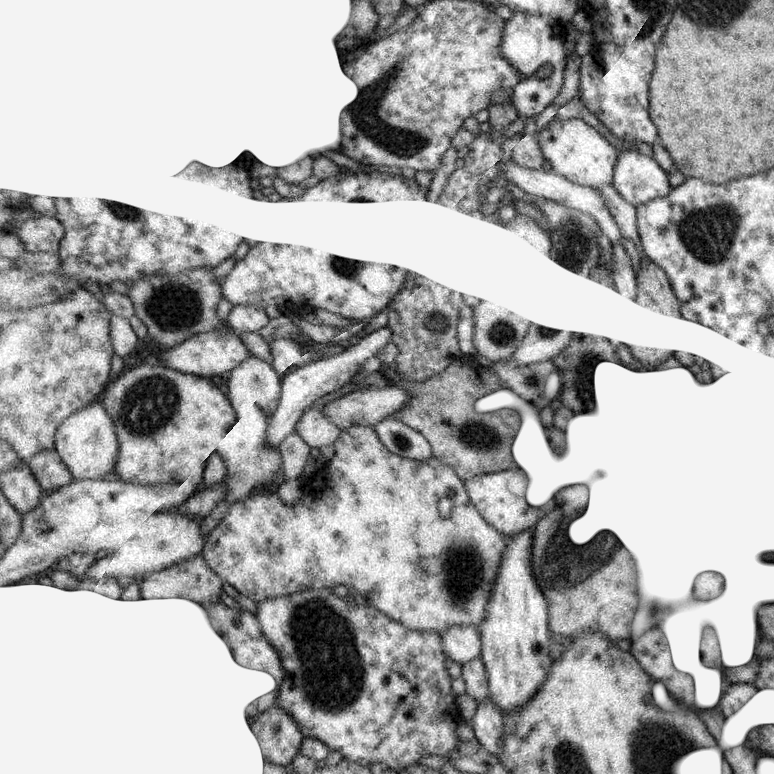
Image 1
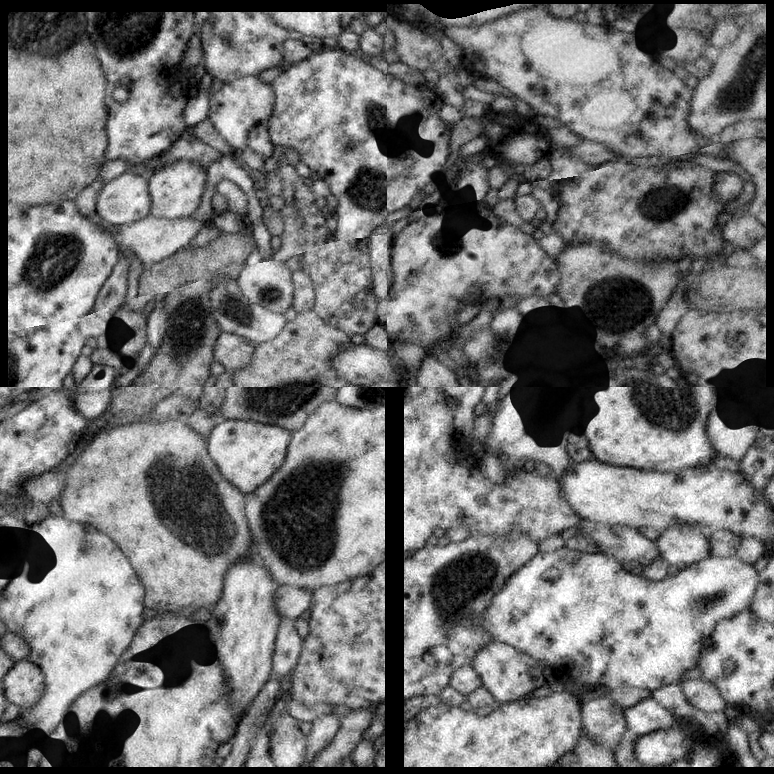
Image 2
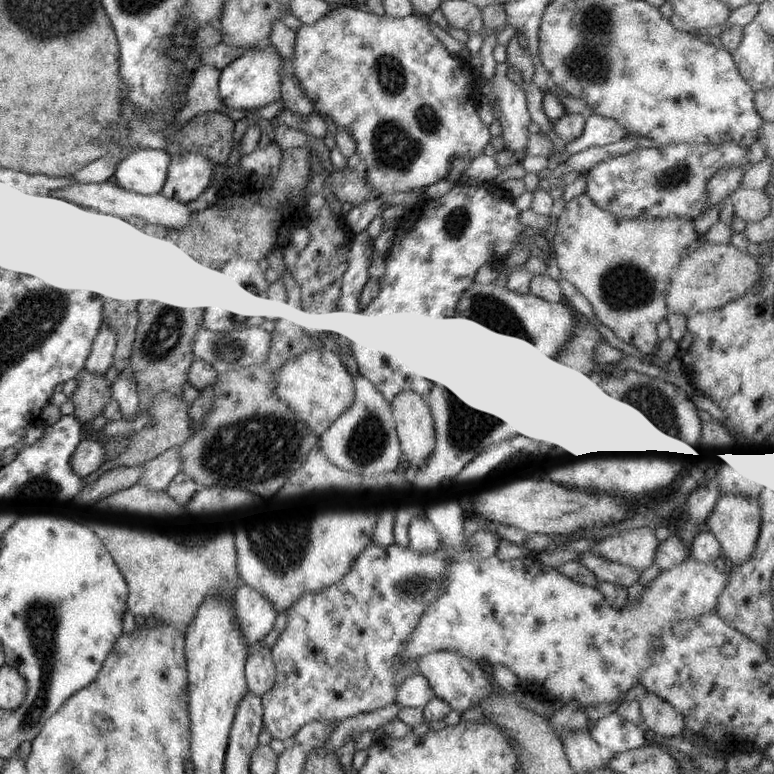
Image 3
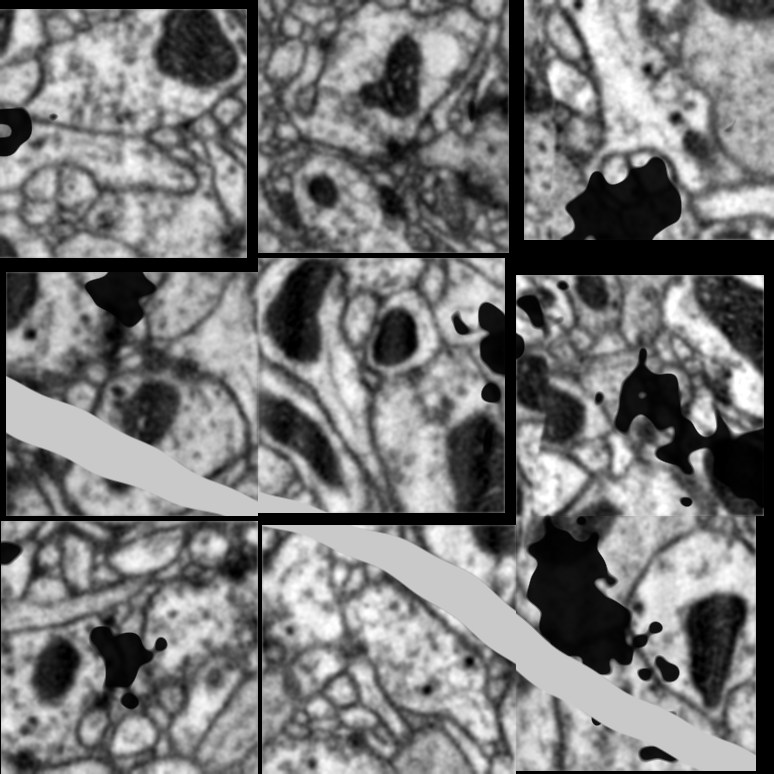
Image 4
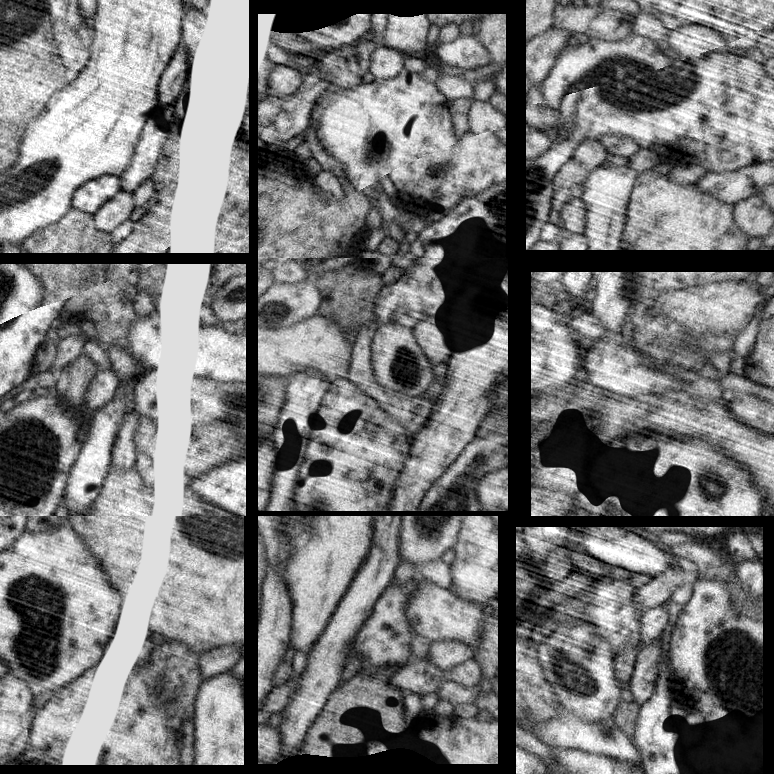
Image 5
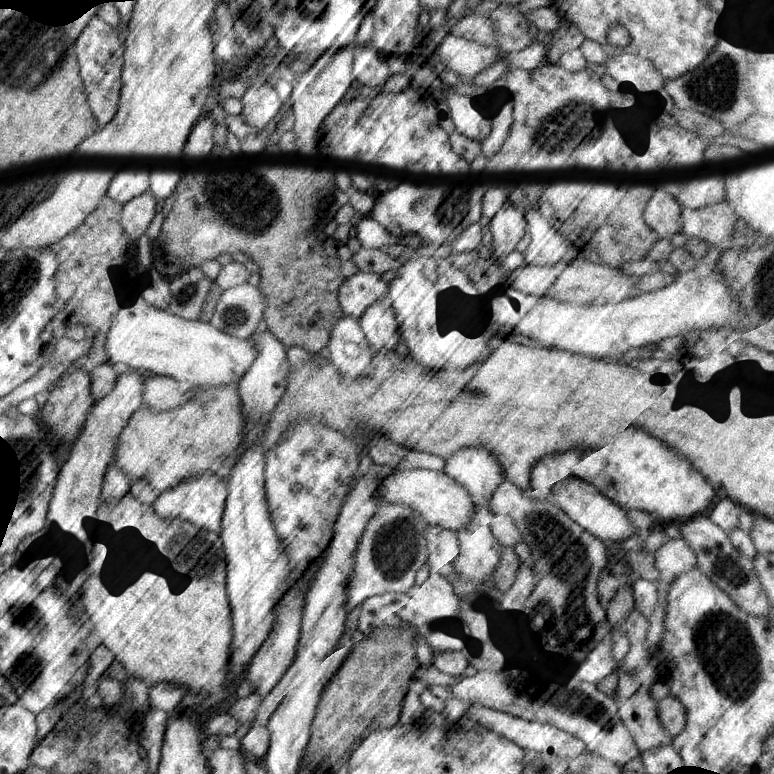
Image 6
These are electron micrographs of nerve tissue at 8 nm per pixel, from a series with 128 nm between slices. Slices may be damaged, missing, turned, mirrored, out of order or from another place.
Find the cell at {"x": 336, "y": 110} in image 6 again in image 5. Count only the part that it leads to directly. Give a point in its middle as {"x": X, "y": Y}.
{"x": 395, "y": 137}

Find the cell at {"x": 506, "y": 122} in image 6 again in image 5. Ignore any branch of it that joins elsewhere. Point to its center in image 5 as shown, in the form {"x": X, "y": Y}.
{"x": 536, "y": 57}

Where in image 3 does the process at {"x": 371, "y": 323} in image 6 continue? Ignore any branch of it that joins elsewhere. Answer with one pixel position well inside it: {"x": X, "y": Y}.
{"x": 415, "y": 425}

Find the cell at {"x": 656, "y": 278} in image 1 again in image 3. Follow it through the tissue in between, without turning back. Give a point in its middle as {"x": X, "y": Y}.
{"x": 91, "y": 394}

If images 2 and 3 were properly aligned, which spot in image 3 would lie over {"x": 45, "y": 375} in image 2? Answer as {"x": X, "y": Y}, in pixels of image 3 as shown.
{"x": 13, "y": 420}

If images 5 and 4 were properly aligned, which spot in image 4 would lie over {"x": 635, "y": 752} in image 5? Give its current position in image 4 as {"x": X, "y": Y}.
{"x": 155, "y": 755}

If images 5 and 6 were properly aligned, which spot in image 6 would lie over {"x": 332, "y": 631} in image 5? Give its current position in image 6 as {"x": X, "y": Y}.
{"x": 301, "y": 650}

